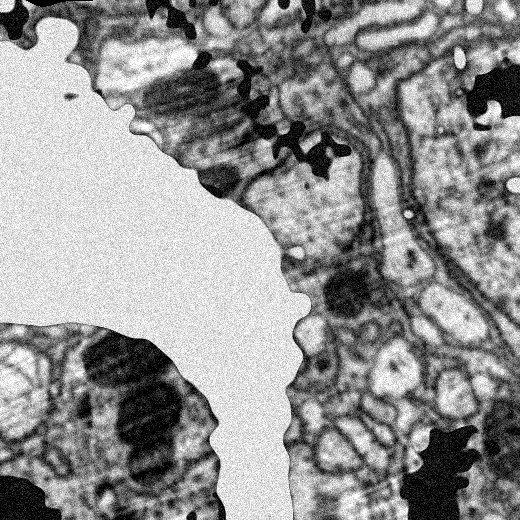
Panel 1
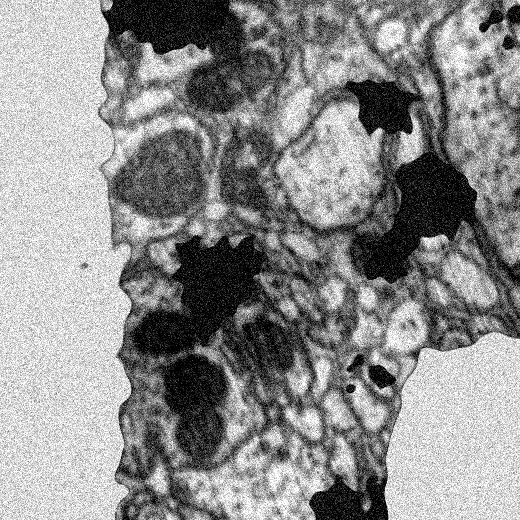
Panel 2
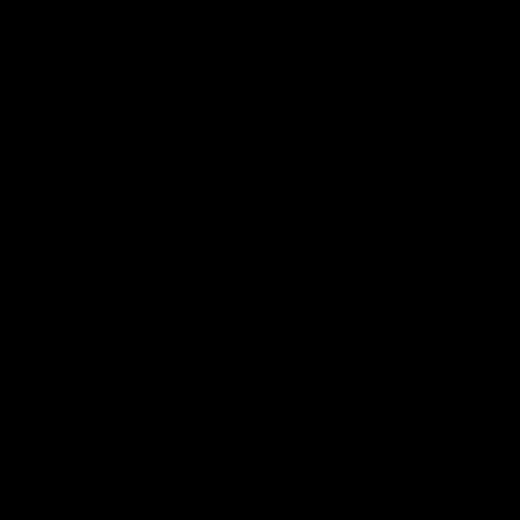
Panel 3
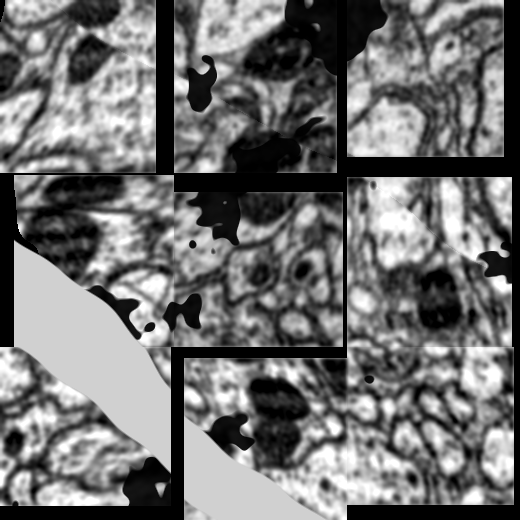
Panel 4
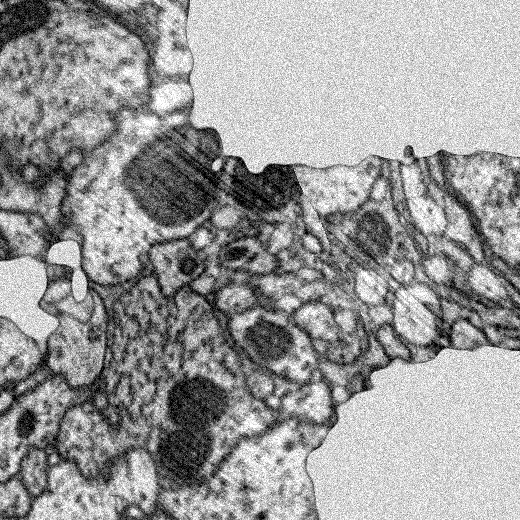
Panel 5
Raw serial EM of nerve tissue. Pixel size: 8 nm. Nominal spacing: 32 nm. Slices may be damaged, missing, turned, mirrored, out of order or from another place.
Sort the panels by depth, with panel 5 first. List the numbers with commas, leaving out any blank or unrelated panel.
5, 4, 2, 1

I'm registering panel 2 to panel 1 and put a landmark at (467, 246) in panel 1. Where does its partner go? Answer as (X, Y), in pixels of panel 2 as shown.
(496, 208)

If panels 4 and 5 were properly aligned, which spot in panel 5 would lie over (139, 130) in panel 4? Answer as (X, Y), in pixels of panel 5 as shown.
(42, 117)

